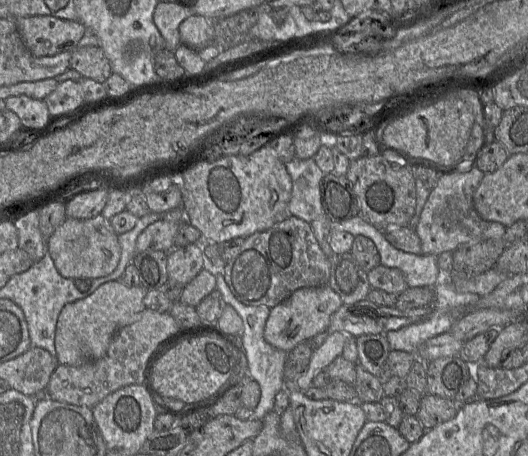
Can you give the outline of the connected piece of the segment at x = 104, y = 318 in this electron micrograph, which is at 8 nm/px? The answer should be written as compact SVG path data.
M121 280L109 281L91 295L64 305L56 325L55 350L59 364L80 366L102 358L115 333L146 309L144 297L148 289L142 285L127 286Z

